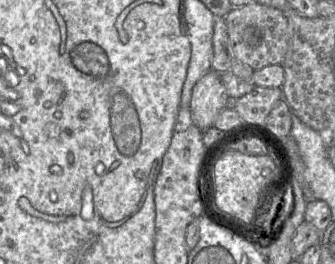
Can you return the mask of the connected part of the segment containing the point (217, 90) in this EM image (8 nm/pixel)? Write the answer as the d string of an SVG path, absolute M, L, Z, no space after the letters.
M210 70L192 88L189 111L193 124L201 131L208 130L231 102L220 73Z

